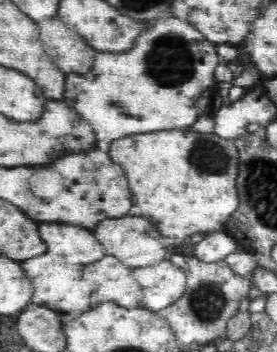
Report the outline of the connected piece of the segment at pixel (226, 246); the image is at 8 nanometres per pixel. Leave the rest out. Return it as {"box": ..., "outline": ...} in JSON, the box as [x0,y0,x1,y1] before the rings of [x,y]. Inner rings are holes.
{"box":[193,231,242,262],"outline":[[[226,231],[212,232],[200,238],[199,243],[193,246],[194,257],[202,262],[224,261],[228,255],[242,249],[238,240],[232,238]]]}

